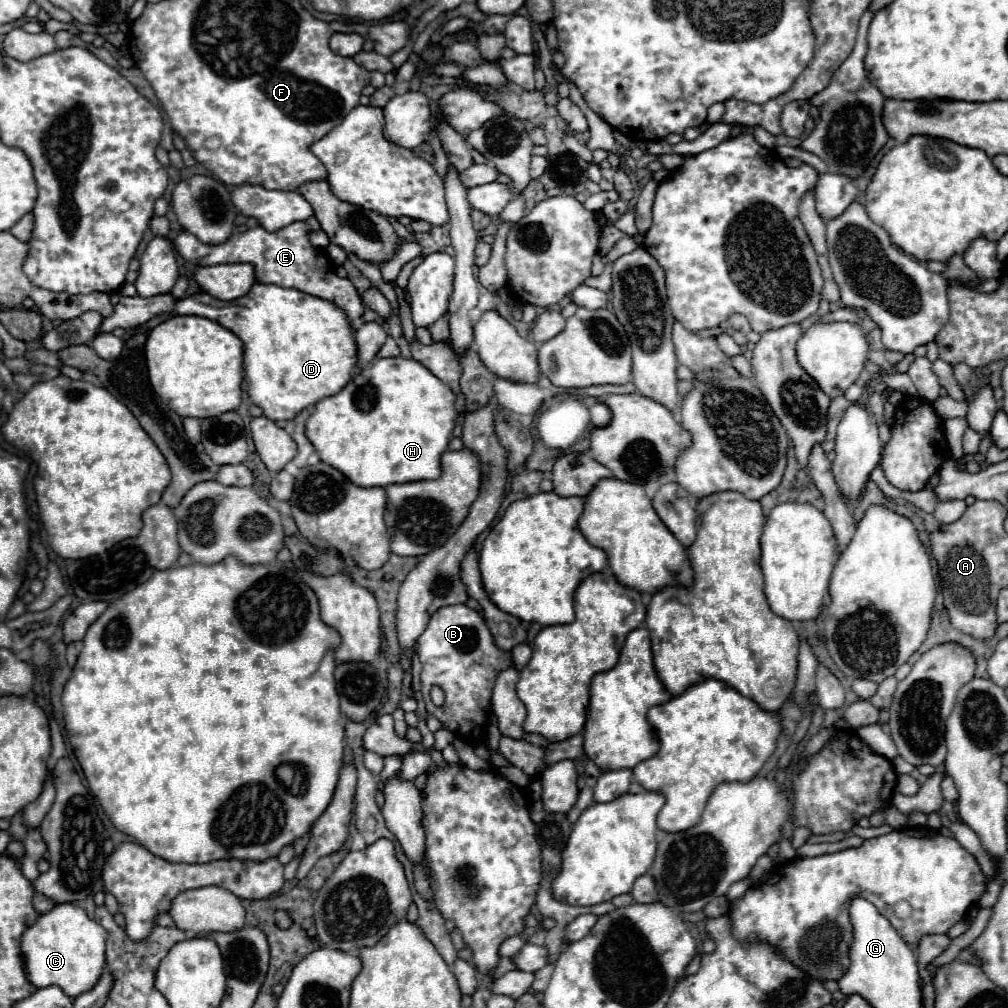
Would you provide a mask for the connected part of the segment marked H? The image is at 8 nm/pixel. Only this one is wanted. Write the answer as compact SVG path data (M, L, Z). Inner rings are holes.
M398 355L368 363L340 393L320 399L306 421L306 435L320 459L336 467L358 487L386 487L392 483L438 479L442 473L440 457L448 449L454 423L456 411L452 389L420 361Z

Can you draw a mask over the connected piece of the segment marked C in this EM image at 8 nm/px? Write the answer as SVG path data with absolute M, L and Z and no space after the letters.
M72 903L54 905L52 911L40 915L22 935L28 981L38 989L58 985L68 997L78 997L90 991L98 983L106 965L106 937L104 927L90 919L84 909L74 907Z

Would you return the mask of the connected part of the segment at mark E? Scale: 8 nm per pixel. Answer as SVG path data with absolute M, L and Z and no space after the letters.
M296 221L274 233L258 225L254 229L234 233L226 243L206 245L206 243L200 243L192 233L180 231L172 239L172 245L186 261L194 265L210 267L210 265L220 265L220 263L252 263L256 267L258 283L274 283L280 287L292 287L308 295L334 301L338 307L346 311L350 323L354 323L354 319L360 319L364 311L364 307L360 305L362 303L360 295L356 293L352 281L346 277L338 277L335 266L329 258L322 251L312 247L308 233L310 233L310 227L306 221Z

